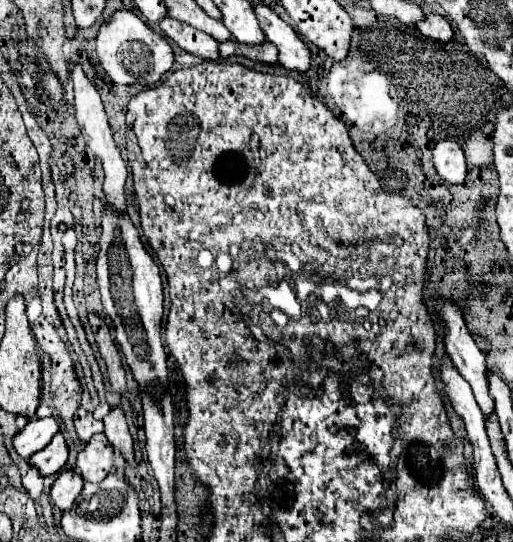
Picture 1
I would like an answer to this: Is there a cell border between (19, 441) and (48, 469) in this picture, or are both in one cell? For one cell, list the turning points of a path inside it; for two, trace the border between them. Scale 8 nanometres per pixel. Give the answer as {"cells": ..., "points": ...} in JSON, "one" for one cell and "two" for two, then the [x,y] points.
{"cells":"two","points":[[28,460],[33,454],[43,450],[57,435],[57,432],[61,430]]}

